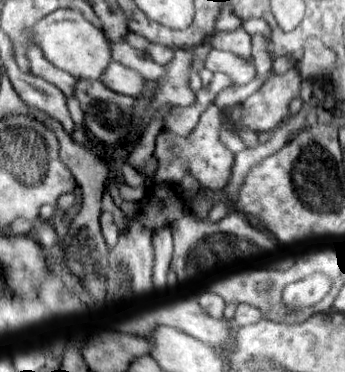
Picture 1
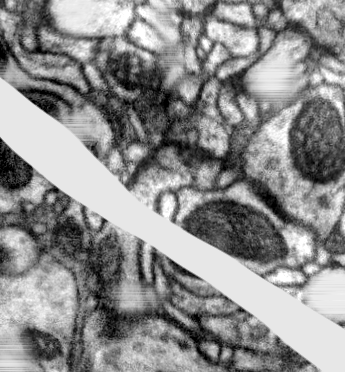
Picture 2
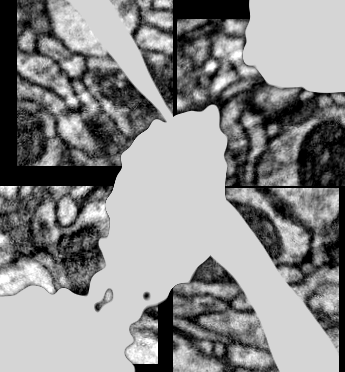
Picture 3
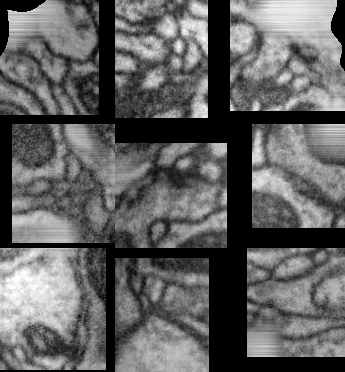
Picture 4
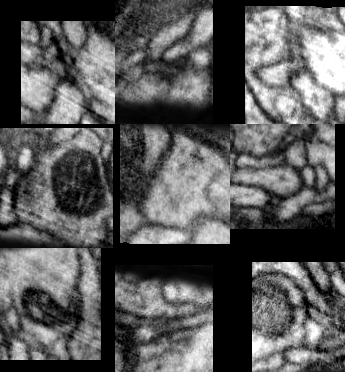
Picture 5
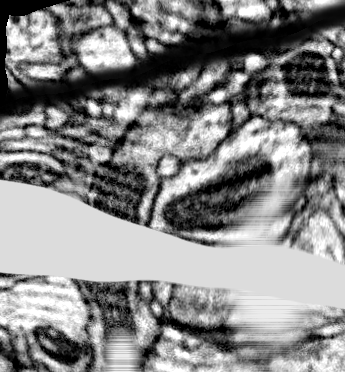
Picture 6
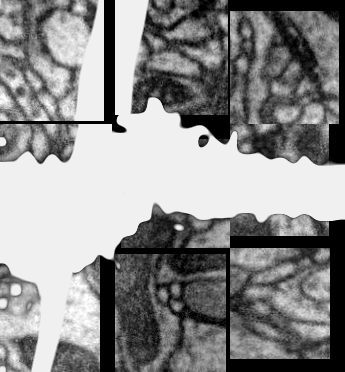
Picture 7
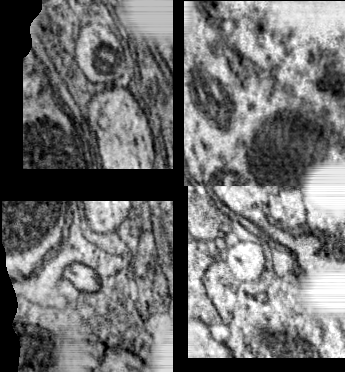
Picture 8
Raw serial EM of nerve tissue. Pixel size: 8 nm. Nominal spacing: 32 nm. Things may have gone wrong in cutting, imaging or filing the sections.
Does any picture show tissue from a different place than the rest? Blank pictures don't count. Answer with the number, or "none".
8

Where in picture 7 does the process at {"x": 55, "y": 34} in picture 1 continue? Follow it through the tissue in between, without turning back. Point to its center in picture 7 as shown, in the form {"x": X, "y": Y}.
{"x": 70, "y": 39}

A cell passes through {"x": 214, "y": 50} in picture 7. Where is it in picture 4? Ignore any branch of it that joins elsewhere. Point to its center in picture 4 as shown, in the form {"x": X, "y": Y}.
{"x": 153, "y": 49}

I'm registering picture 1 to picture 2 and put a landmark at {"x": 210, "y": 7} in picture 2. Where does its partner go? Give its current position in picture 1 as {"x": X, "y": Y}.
{"x": 209, "y": 37}

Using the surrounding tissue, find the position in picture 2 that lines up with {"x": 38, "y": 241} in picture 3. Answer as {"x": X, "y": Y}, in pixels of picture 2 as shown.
{"x": 69, "y": 242}

